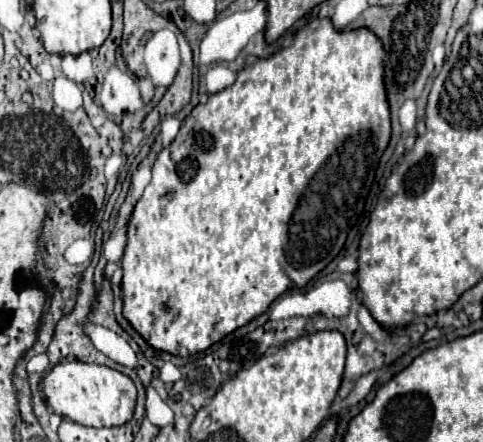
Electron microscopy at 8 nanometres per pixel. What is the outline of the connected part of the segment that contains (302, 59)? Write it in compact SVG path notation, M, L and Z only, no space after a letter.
M314 17L294 39L294 43L286 49L282 49L280 53L274 53L266 59L260 59L258 63L254 63L252 67L246 67L244 71L238 73L236 81L232 87L220 91L220 93L214 93L214 95L208 95L208 101L200 107L194 107L192 113L184 119L182 127L180 127L180 133L178 133L178 139L168 147L168 149L162 149L160 155L156 157L154 161L154 167L152 167L152 181L148 183L148 187L144 189L144 195L138 199L136 207L134 207L134 213L132 213L132 219L130 219L130 225L128 225L128 245L124 249L124 255L122 255L122 299L124 299L124 317L130 321L130 325L148 341L148 345L152 345L154 349L160 349L160 351L166 351L166 353L172 353L172 355L178 355L178 357L188 357L188 355L194 355L198 351L204 351L208 349L212 343L224 339L228 333L232 333L234 329L246 325L248 321L252 321L254 317L262 315L264 311L268 311L268 307L272 305L272 301L276 301L280 295L292 291L292 289L300 289L304 287L314 275L318 275L338 253L340 249L344 247L346 243L346 237L348 237L348 231L352 229L352 225L358 221L358 217L362 215L362 209L364 209L364 201L370 193L370 187L374 183L374 175L376 175L376 167L378 167L378 161L380 157L384 155L386 147L388 147L388 141L390 141L390 105L388 105L388 93L386 93L386 85L384 85L384 57L386 57L386 49L384 49L384 43L382 39L370 31L368 27L360 27L360 29L352 29L352 31L338 31L332 23L332 19L328 17Z

